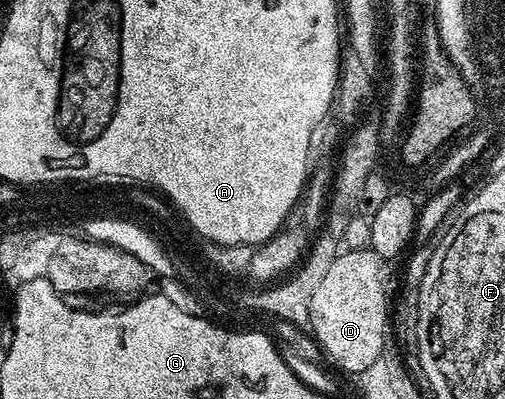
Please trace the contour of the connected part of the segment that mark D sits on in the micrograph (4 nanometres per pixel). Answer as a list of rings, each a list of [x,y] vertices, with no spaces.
[[[371,248],[337,253],[322,284],[314,291],[314,300],[310,300],[308,321],[319,349],[321,346],[332,357],[334,365],[352,376],[360,375],[375,363],[383,338],[390,330],[388,266],[386,259]]]

